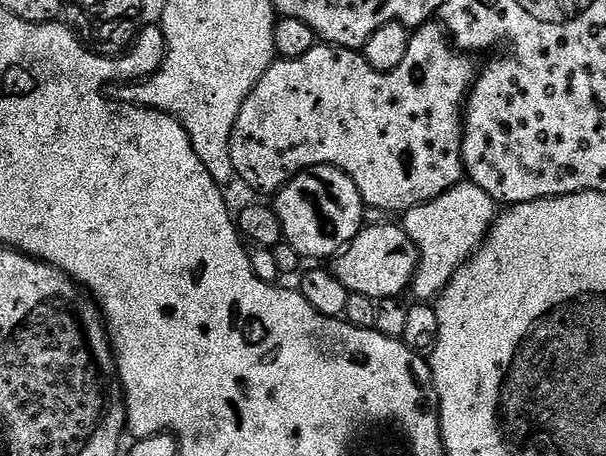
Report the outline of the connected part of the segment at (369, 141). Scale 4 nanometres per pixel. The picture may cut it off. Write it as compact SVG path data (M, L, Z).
M427 22L411 35L408 42L408 54L404 54L404 62L391 72L381 72L367 62L361 51L353 48L335 48L333 46L315 46L295 60L275 59L274 64L256 82L256 86L248 94L244 106L240 106L240 114L236 118L236 126L230 135L230 153L234 175L239 181L243 180L254 192L270 192L276 194L292 177L303 172L305 168L315 168L327 164L339 168L352 182L356 182L356 190L360 190L360 198L367 209L375 208L378 212L398 212L405 214L416 206L436 198L447 192L452 186L463 183L464 169L462 167L462 121L464 105L468 89L476 79L476 67L467 53L456 50L446 35L446 29L441 23Z

